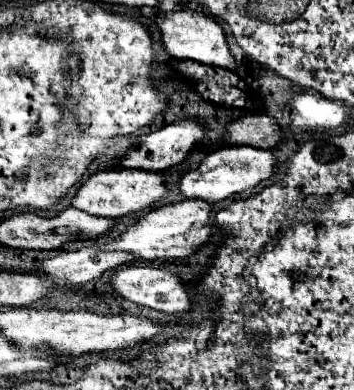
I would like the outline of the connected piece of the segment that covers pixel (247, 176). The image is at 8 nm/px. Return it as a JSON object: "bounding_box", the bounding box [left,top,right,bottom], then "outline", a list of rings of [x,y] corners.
{"bounding_box":[178,145,276,205],"outline":[[[224,145],[224,147],[208,151],[206,157],[200,161],[198,169],[184,173],[178,181],[178,189],[186,199],[202,199],[202,201],[214,205],[226,197],[252,189],[260,181],[268,179],[272,175],[274,163],[276,161],[270,151],[256,149],[256,147],[244,147],[244,145],[240,145],[240,147]]]}

